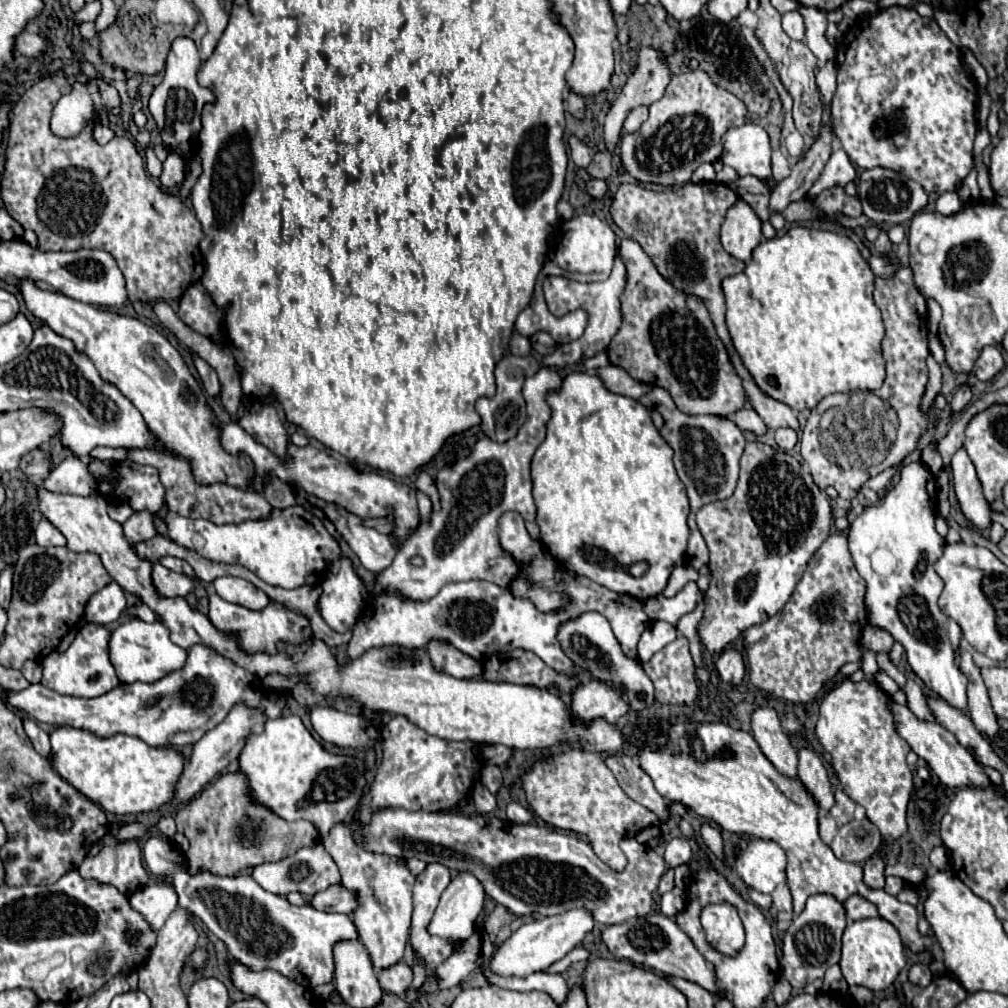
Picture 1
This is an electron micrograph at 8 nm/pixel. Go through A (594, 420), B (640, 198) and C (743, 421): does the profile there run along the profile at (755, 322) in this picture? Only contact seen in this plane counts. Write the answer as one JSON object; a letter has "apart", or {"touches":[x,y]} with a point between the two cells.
{"A":"apart","B":{"touches":[725,303]},"C":"apart"}

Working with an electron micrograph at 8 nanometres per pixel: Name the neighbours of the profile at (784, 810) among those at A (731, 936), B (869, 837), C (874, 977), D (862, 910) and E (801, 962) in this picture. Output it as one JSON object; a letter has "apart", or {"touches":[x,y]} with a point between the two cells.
{"A":"apart","B":{"touches":[841,859]},"C":{"touches":[894,927]},"D":{"touches":[864,899]},"E":{"touches":[819,893]}}

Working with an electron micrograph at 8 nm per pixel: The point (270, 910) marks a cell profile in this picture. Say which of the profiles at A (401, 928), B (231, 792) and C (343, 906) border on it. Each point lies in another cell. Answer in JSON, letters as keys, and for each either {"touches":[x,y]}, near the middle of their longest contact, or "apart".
{"A":{"touches":[355,926]},"B":{"touches":[213,873]},"C":{"touches":[327,911]}}

